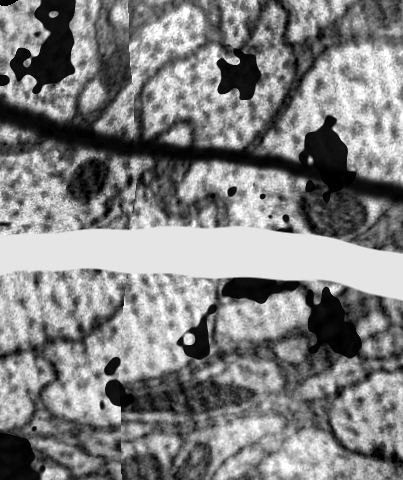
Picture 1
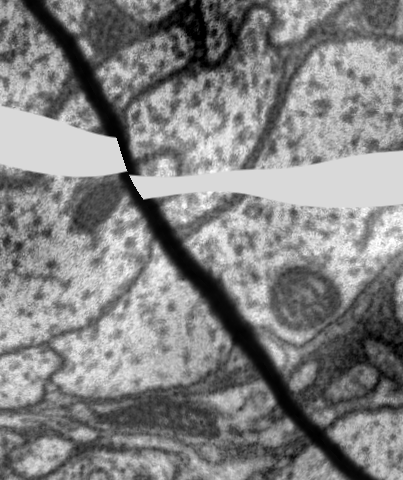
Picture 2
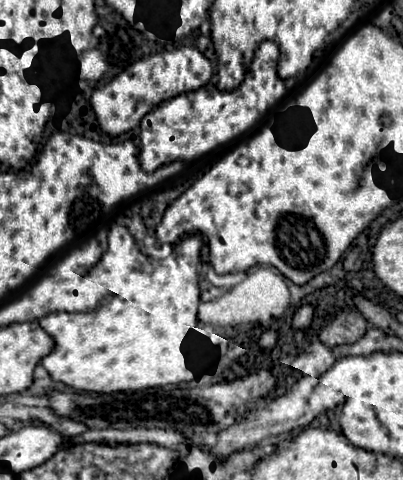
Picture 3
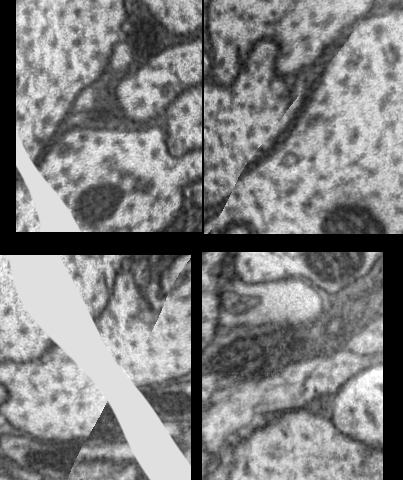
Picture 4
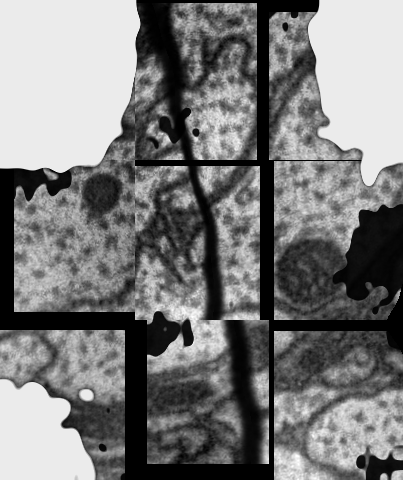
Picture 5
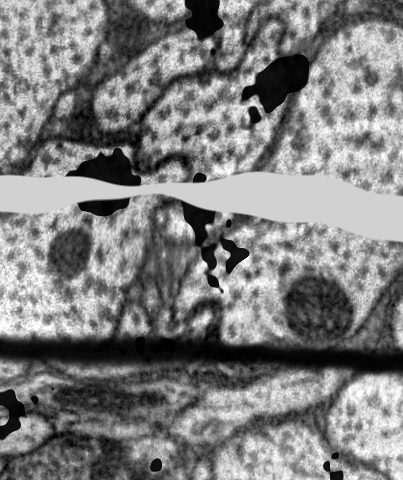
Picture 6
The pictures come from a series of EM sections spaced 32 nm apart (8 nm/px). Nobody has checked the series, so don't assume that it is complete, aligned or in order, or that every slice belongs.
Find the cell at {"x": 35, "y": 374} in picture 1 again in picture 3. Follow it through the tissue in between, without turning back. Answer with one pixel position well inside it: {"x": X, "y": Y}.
{"x": 1, "y": 363}

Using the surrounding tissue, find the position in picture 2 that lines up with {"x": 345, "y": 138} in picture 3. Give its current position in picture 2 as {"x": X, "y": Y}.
{"x": 368, "y": 140}

